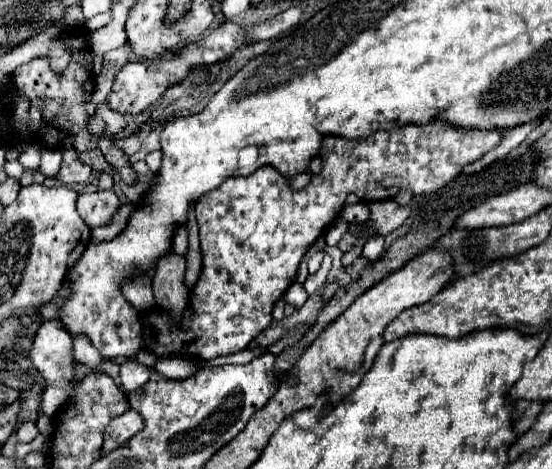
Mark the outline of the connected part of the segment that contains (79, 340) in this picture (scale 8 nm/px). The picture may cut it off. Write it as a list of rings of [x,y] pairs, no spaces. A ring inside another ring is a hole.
[[[72,335],[72,359],[80,365],[86,365],[90,369],[96,369],[102,355],[96,347],[92,347],[90,339],[86,335]]]

